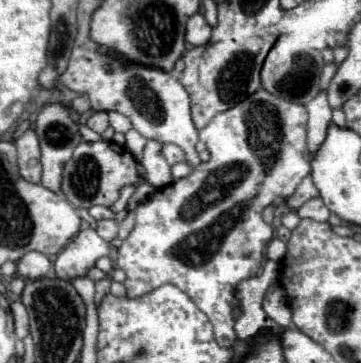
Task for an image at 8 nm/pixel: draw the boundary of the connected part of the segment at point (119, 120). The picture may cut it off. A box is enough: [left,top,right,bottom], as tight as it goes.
[108,112,132,132]

